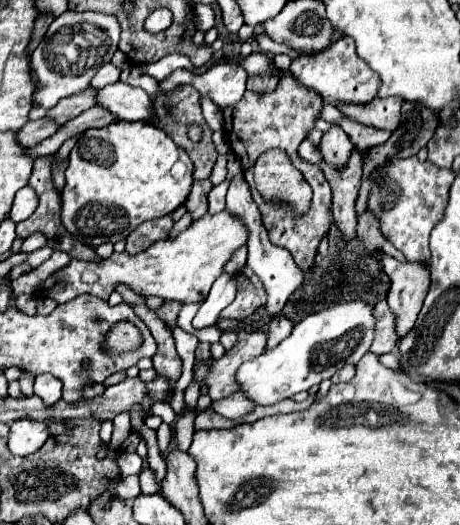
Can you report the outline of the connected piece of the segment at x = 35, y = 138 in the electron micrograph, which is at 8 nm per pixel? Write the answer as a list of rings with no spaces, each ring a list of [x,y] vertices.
[[[42,117],[38,121],[28,121],[18,133],[18,143],[32,149],[38,143],[42,143],[44,139],[48,139],[50,135],[54,135],[58,129],[60,129],[60,125],[54,123],[54,119],[48,119],[48,117]]]

